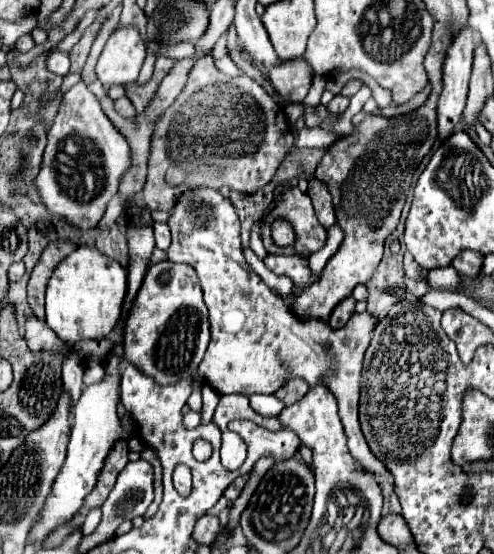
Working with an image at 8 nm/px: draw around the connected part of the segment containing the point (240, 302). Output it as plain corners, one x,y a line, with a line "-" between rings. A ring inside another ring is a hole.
214,188
184,190
182,198
170,212
168,226
172,244
168,248
170,262
190,264
202,282
204,302
210,310
210,344
198,366
198,372
218,394
274,394
284,380
306,378
310,386
322,384
336,396
340,420
348,436
352,456
370,472
392,478
382,462
370,452
358,422
360,370
362,358
370,344
372,330
380,322
378,314
368,310
354,314
340,330
332,330
326,322
308,318
302,320
292,314
288,302
276,296
262,278
246,264
240,244
240,222
230,198
224,198
-
228,308
244,312
244,328
236,334
224,330
222,314

